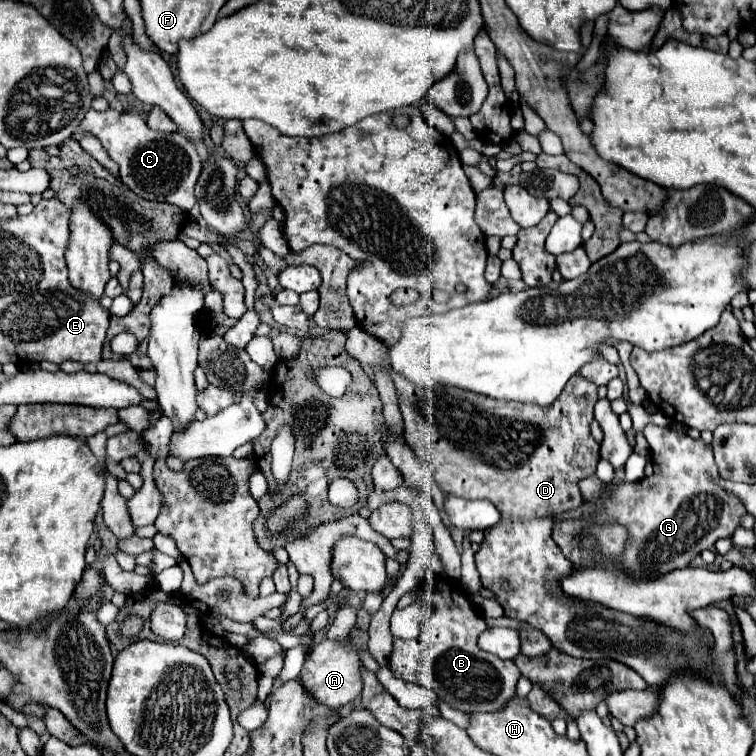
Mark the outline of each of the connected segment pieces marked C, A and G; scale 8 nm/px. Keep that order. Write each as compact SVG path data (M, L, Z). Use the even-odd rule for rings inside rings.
M90 109L80 123L80 131L90 131L102 141L108 157L118 163L122 181L140 197L170 203L186 211L196 205L194 187L202 171L202 161L194 143L180 133L152 131L138 113L118 113L114 109L108 109L106 113Z
M322 639L320 643L316 643L308 651L298 681L314 701L318 701L318 703L322 703L330 709L340 709L340 707L352 703L362 691L362 681L358 677L358 667L360 667L360 657L358 657L350 639L346 639L342 643Z
M646 425L642 433L652 449L652 477L618 485L612 497L608 497L608 489L602 491L602 483L596 475L580 479L578 487L586 501L602 505L602 511L596 515L598 521L626 525L628 541L622 565L642 577L654 577L670 569L686 567L702 549L712 547L722 537L730 537L746 509L738 497L718 489L718 485L710 481L710 477L718 475L710 445L686 433L676 433L672 427Z

